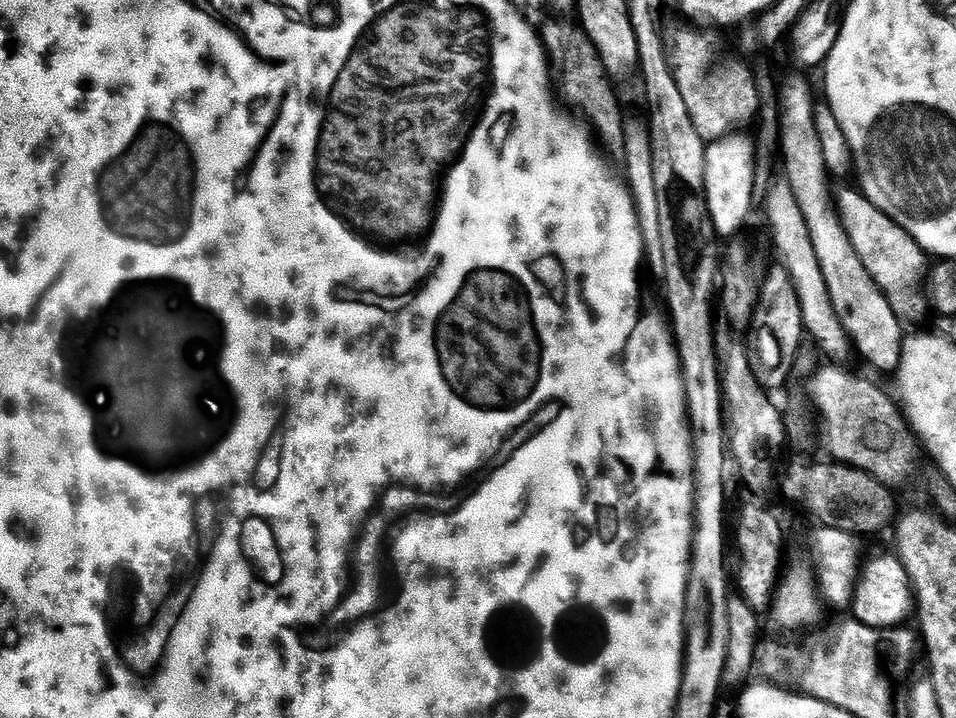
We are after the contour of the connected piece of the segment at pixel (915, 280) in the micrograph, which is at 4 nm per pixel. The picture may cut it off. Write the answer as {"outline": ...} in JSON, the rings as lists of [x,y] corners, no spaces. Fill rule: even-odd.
{"outline":[[[852,188],[846,189],[841,196],[839,193],[838,211],[858,258],[862,258],[866,270],[872,275],[876,285],[884,291],[893,310],[905,317],[918,315],[924,304],[924,296],[920,291],[926,288],[926,281],[930,276],[929,257],[924,249],[918,246],[910,233],[898,226],[896,220],[872,203],[865,193],[863,196]]]}

